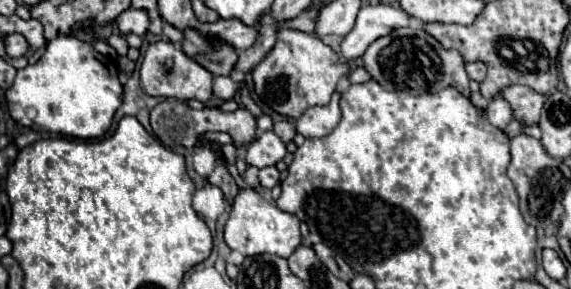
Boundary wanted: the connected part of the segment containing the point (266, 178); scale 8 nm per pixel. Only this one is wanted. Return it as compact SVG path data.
M263 167L261 171L259 171L259 181L261 181L261 185L265 187L265 189L271 189L271 187L275 187L277 183L279 183L279 169L277 167Z

